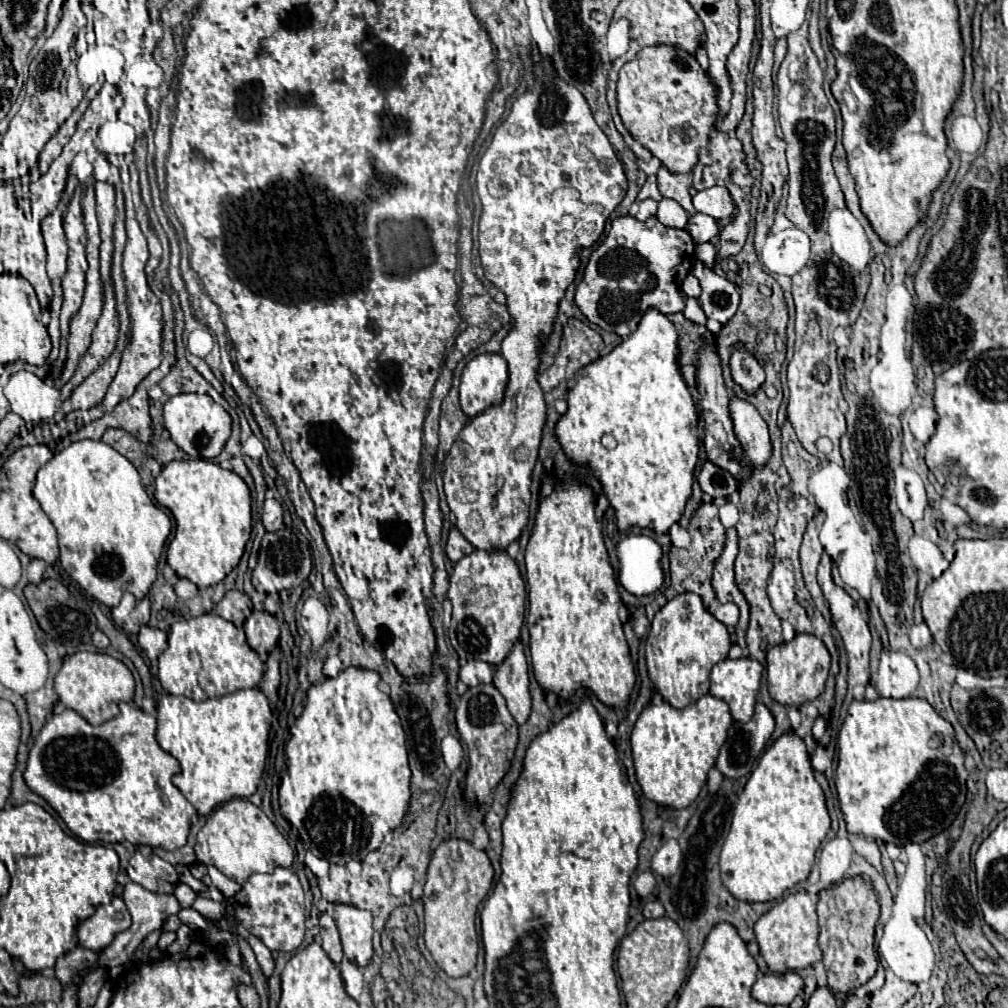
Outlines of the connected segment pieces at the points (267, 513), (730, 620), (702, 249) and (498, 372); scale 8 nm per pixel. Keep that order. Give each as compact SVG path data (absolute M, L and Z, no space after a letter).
M265 500L261 520L263 520L263 526L267 532L277 532L285 527L283 515L283 507L277 500Z
M731 602L729 604L721 604L713 614L715 614L717 620L721 620L723 624L727 624L731 630L735 628L735 624L739 620L739 608L735 604L731 604Z
M711 242L699 244L697 246L697 258L707 266L707 268L715 268L717 266L717 248Z
M479 354L471 358L463 368L459 386L463 412L473 418L487 406L499 404L507 378L507 362L501 354Z

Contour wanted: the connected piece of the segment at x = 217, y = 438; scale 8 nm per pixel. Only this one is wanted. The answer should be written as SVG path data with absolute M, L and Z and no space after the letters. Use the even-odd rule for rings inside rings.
M177 394L169 398L163 406L163 418L171 440L191 458L211 460L219 456L231 434L231 416L207 394Z

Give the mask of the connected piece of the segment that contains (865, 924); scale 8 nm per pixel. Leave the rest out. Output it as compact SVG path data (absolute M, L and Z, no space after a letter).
M863 878L843 880L819 894L819 946L823 950L823 962L827 968L829 988L837 994L849 994L875 976L879 956L873 946L875 924L879 918L879 904Z

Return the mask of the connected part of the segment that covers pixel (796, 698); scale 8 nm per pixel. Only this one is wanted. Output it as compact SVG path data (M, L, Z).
M797 634L791 642L775 646L767 652L767 686L773 700L785 706L799 708L805 702L815 700L825 690L825 682L831 668L831 656L825 644L811 634Z

